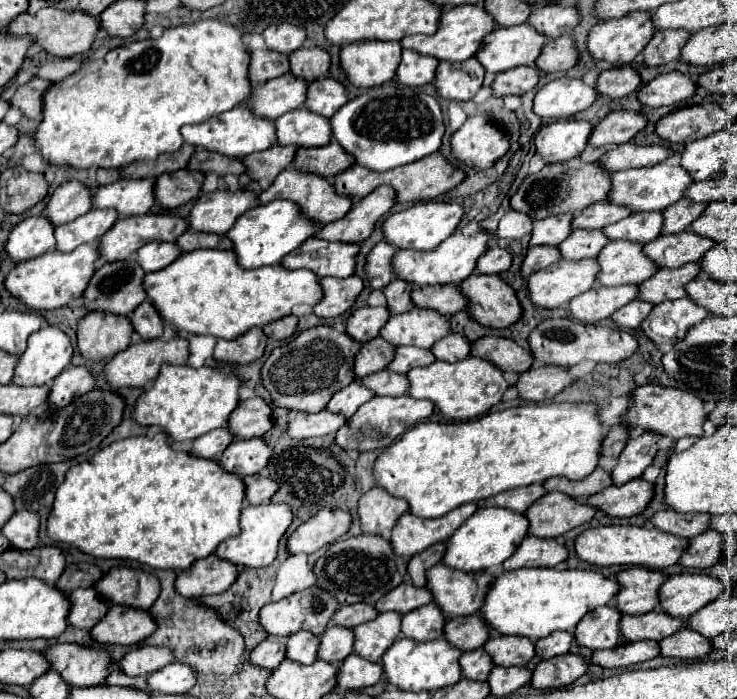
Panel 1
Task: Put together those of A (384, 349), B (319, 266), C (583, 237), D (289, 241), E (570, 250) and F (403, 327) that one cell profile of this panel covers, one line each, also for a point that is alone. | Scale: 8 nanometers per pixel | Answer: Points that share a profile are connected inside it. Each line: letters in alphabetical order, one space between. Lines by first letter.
A
B
C E
D
F

